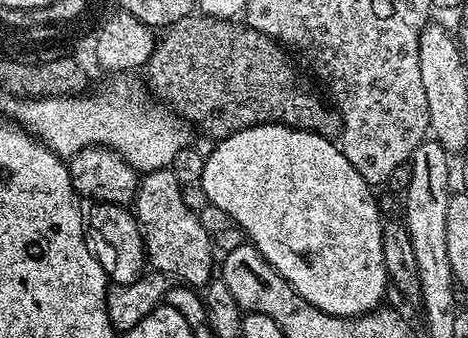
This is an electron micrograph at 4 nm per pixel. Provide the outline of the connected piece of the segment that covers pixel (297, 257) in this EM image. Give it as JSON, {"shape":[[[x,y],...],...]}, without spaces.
{"shape":[[[255,123],[242,128],[241,131],[231,131],[228,138],[217,140],[214,146],[218,147],[211,149],[210,156],[202,167],[202,191],[206,194],[207,201],[216,210],[223,211],[230,218],[227,220],[243,231],[247,240],[253,243],[256,249],[260,249],[268,265],[272,265],[272,269],[276,269],[276,273],[280,273],[280,277],[284,277],[284,281],[288,281],[288,285],[292,285],[292,289],[296,289],[296,293],[300,293],[304,301],[316,305],[316,309],[329,315],[352,319],[356,315],[366,315],[385,300],[382,298],[386,295],[386,287],[388,291],[388,280],[382,244],[384,215],[376,195],[374,199],[373,193],[370,192],[373,191],[371,184],[366,183],[364,177],[360,177],[360,173],[356,173],[356,169],[348,161],[348,157],[344,157],[341,146],[335,140],[325,139],[316,133],[285,127],[283,123]]]}

